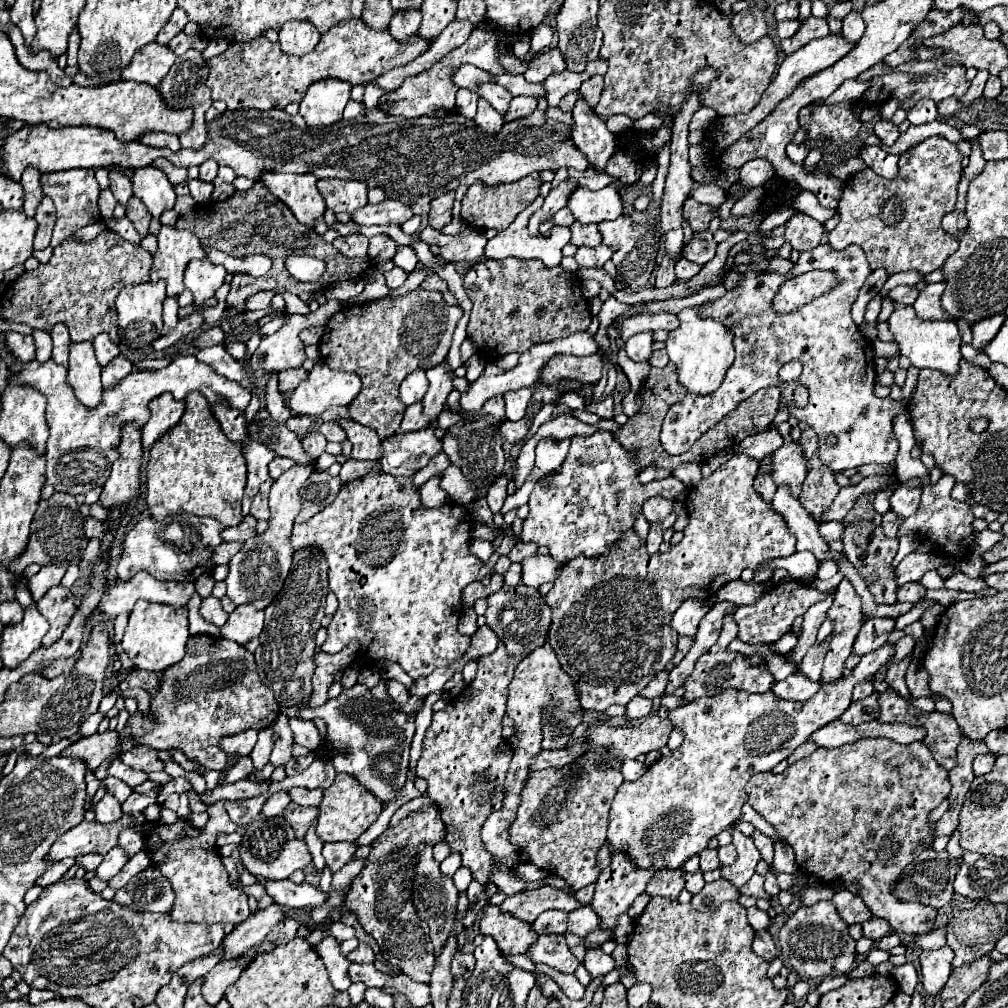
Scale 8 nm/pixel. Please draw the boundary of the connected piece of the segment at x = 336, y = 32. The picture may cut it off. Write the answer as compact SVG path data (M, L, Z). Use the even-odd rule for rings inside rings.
M362 18L344 20L336 28L330 28L318 42L318 46L304 56L288 56L280 50L280 44L272 44L268 38L260 36L250 42L236 42L224 54L208 60L210 76L206 86L212 90L212 100L222 100L230 110L256 108L256 110L274 110L286 108L290 102L300 102L306 94L306 88L316 80L342 78L352 84L366 84L382 76L384 72L404 66L424 54L430 46L430 40L420 40L416 34L412 40L398 42L392 40L388 30L372 30Z

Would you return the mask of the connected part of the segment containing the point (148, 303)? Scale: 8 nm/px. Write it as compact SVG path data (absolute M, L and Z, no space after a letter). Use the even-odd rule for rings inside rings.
M164 280L124 286L116 296L116 312L118 312L118 338L120 344L136 350L152 344L162 336L162 302L166 298Z

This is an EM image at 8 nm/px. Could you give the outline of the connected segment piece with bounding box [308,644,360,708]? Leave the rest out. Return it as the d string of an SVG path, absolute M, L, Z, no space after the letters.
M352 644L350 648L344 648L338 654L324 654L324 652L316 654L316 672L312 678L314 690L312 690L310 704L308 704L310 708L328 702L328 688L332 686L336 672L342 668L348 668L354 662L358 650L360 648L356 648L356 644Z

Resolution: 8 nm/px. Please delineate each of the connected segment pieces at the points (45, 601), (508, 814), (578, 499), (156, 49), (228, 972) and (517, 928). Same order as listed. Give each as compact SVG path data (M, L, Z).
M56 586L48 590L48 594L36 602L40 614L50 622L50 630L42 640L42 646L52 646L56 640L60 640L64 628L70 624L76 606L74 606L74 596L68 588Z
M504 800L504 806L500 812L492 812L482 828L482 840L486 844L486 850L498 858L496 864L518 864L518 848L510 842L510 826L516 820L518 806L508 804Z
M598 430L588 438L574 436L566 460L558 472L548 476L548 486L536 484L532 490L522 540L548 546L550 556L560 564L580 554L588 558L606 556L622 540L624 532L634 526L634 518L646 498L658 494L676 500L684 488L674 476L642 486L638 482L636 452L626 452L610 432Z
M156 42L146 44L132 58L132 64L128 64L128 68L124 68L122 80L134 80L134 82L146 82L150 86L158 86L160 80L172 68L174 60L176 60L176 56L168 46L160 46Z
M260 942L256 944L252 950L248 950L246 954L240 954L236 960L222 960L220 964L216 964L216 968L212 968L210 974L206 974L206 982L202 988L204 998L216 1006L222 1000L222 994L226 992L226 988L242 974L242 970L254 960L256 954L266 954L272 952L276 948L276 944L270 942Z
M486 904L484 918L480 922L480 934L492 936L500 948L500 954L504 958L528 954L528 948L536 942L536 932L532 928L514 918L512 914L502 914L500 906Z

